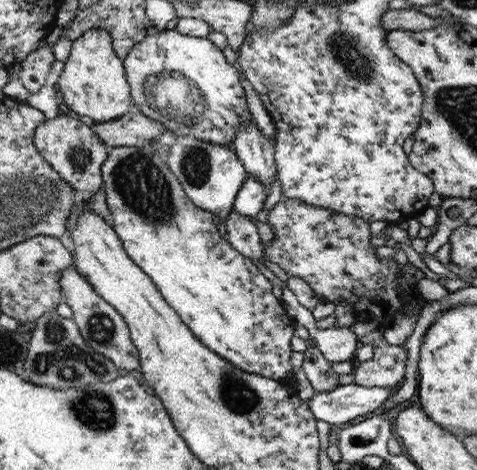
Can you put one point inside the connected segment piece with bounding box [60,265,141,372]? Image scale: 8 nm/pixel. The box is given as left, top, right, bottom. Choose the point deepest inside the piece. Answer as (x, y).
(105, 330)

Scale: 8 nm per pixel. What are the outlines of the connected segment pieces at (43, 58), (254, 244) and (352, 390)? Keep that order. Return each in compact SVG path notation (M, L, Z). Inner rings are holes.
M44 46L36 50L36 52L26 55L24 60L19 61L20 71L18 72L18 78L20 78L20 84L28 92L38 92L46 82L47 74L55 61L52 51L53 48Z
M234 208L229 214L225 229L230 244L254 261L264 260L264 256L262 256L264 247L260 241L260 235L258 235L258 228L250 221L250 217L238 213Z
M348 383L336 386L330 392L314 392L308 403L318 420L324 420L338 429L378 412L391 395L390 386Z

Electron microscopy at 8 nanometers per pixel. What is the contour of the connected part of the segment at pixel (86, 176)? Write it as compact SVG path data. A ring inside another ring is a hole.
M70 114L56 115L52 119L44 119L34 131L33 142L37 152L50 164L56 173L72 186L73 189L87 190L90 194L102 186L100 166L109 159L107 146L102 144L95 129Z

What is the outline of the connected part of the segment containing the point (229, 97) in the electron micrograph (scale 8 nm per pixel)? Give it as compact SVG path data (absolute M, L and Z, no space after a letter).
M176 29L148 30L148 34L136 46L130 49L123 60L126 80L132 88L133 103L139 110L160 121L166 130L173 131L179 136L194 136L216 145L230 146L236 138L239 128L254 121L248 108L242 76L237 65L230 64L222 50L212 44L208 37L191 37L178 33Z

